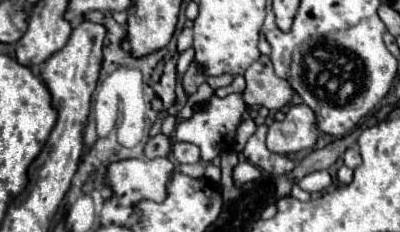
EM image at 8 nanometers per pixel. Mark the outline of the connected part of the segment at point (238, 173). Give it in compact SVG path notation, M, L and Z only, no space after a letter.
M241 161L241 163L237 163L235 169L233 169L233 181L237 181L237 183L255 181L259 175L261 175L261 171L259 171L255 165L251 165L249 161Z

